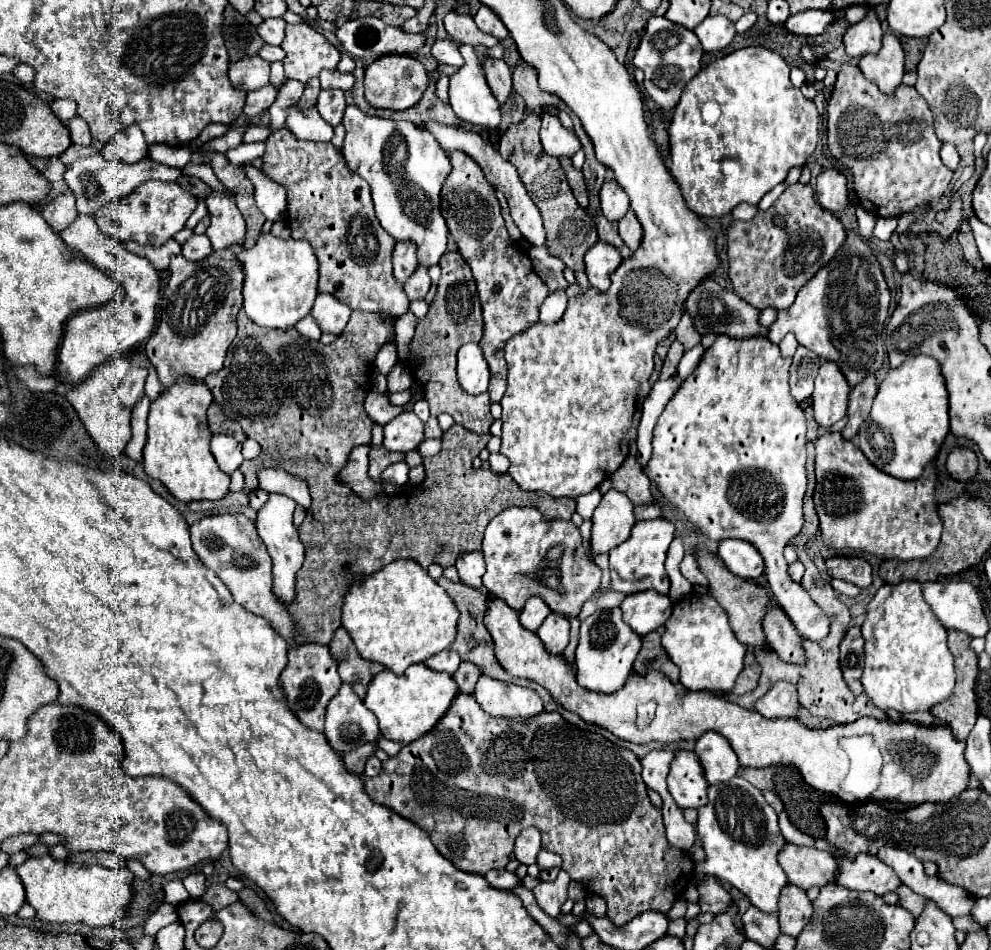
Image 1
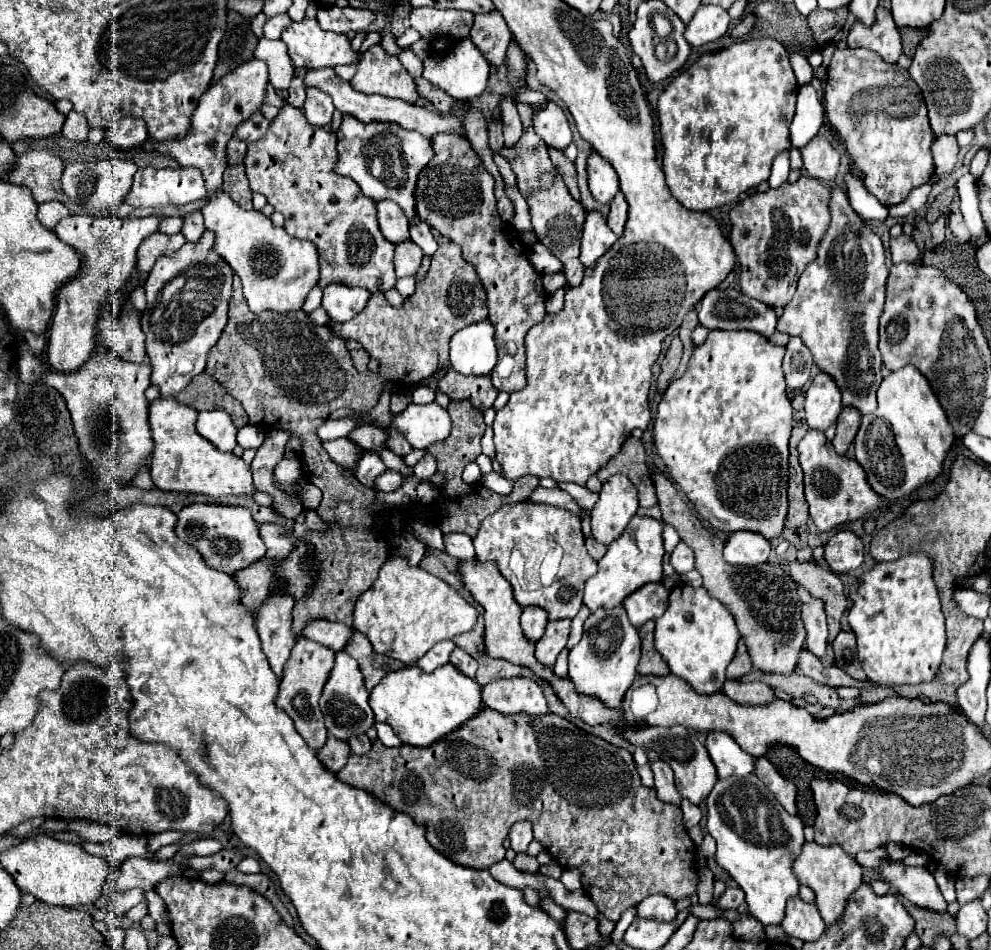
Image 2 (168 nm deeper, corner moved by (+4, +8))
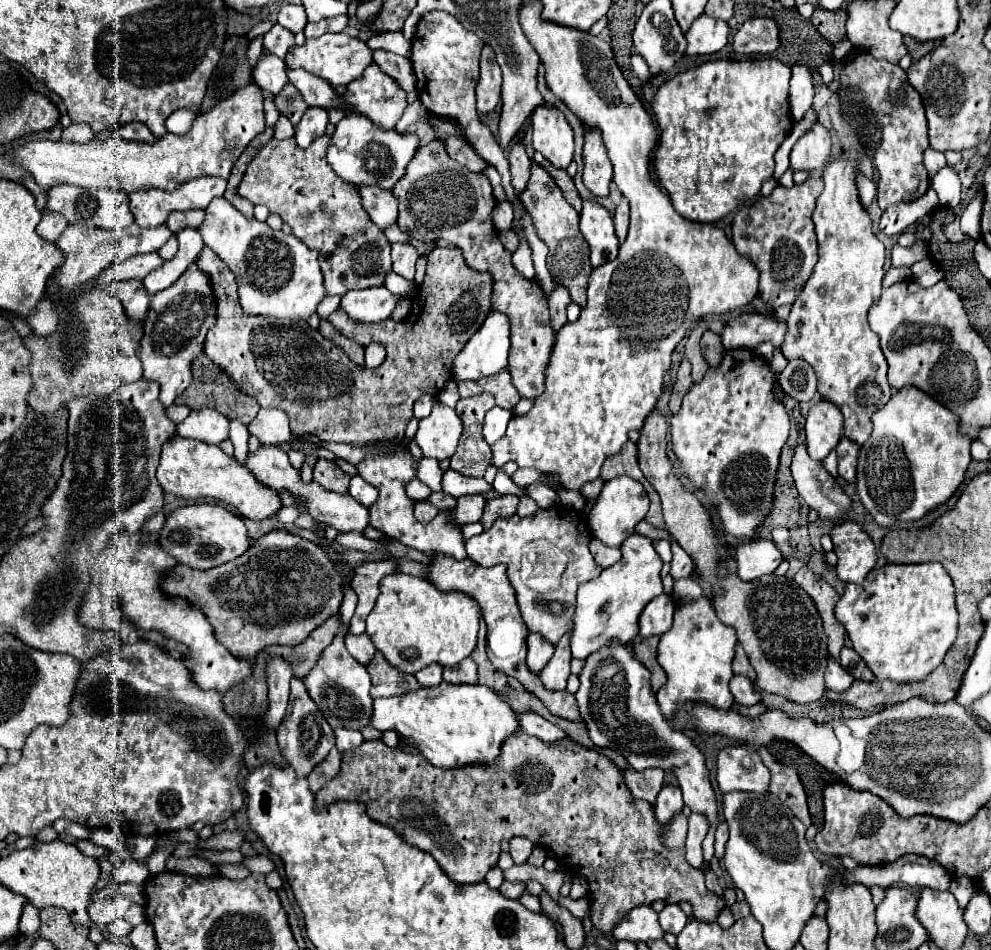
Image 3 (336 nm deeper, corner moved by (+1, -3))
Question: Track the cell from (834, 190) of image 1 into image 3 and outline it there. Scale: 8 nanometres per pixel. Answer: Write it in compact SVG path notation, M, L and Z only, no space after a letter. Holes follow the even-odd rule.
M815 123L811 131L807 131L791 151L791 169L805 169L809 173L817 173L825 167L825 163L831 159L831 139L829 131Z

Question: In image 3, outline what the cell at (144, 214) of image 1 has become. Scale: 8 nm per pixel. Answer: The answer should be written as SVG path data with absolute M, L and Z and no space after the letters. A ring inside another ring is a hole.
M197 177L189 183L183 183L177 191L137 191L133 195L129 195L129 207L131 213L135 217L135 223L141 227L157 227L161 223L165 223L167 215L171 211L187 211L187 209L203 209L211 203L211 199L219 197L225 193L225 179L217 179L217 177Z

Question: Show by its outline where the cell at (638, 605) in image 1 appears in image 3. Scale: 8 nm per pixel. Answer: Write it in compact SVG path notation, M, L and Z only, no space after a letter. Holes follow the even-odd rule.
M663 593L657 599L653 599L641 613L639 627L641 627L641 639L651 635L663 635L673 627L673 613L675 603L673 597Z

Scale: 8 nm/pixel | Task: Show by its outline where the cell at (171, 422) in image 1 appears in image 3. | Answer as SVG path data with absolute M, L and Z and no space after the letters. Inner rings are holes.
M179 435L165 445L157 469L157 479L165 489L165 493L173 493L177 497L191 501L217 499L239 509L243 517L253 521L269 519L283 507L279 493L261 485L247 467L237 463L235 457L229 457L221 449L215 449L195 439L181 439Z

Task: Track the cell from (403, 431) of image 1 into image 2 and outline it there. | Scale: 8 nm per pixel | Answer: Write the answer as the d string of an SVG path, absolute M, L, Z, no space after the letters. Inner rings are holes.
M436 402L432 404L424 404L424 406L418 406L418 404L408 404L406 410L402 410L400 414L396 414L392 418L392 422L388 424L388 428L396 428L414 448L428 448L430 444L434 442L440 442L444 440L448 434L450 434L450 416L444 408L440 408Z

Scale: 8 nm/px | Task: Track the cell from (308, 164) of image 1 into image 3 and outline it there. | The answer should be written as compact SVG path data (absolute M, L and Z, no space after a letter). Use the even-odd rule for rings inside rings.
M329 137L315 139L307 149L299 149L293 139L271 139L261 153L249 163L247 173L237 189L237 193L255 205L267 205L271 213L279 213L285 223L293 227L293 235L299 235L305 245L319 251L319 263L325 277L327 295L345 295L349 289L365 289L383 285L383 277L391 271L391 243L383 235L383 231L365 215L361 207L361 197L357 195L357 187L353 183L335 175L325 159L325 151L329 147Z

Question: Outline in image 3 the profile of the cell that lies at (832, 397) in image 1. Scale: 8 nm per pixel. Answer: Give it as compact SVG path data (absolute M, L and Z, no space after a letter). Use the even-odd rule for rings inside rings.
M815 403L807 415L805 435L807 435L807 453L815 461L823 461L839 443L843 431L841 411L833 403Z

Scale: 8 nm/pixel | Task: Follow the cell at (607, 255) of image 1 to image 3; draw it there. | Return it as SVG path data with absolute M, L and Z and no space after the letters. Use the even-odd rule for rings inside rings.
M583 199L583 211L579 215L579 225L585 241L591 249L591 265L599 267L605 261L617 257L619 241L615 235L611 213L597 201Z

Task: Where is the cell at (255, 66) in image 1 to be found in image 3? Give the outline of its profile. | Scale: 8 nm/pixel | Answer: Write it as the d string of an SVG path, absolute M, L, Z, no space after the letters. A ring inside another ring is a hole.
M257 85L241 87L231 97L217 103L209 113L197 115L191 131L183 137L167 133L155 143L137 143L125 141L119 133L113 133L109 139L93 139L83 145L39 139L19 145L7 157L25 167L43 189L67 183L79 187L105 187L125 191L127 195L149 189L175 191L179 185L195 177L229 177L239 155L265 129L263 99L265 97Z

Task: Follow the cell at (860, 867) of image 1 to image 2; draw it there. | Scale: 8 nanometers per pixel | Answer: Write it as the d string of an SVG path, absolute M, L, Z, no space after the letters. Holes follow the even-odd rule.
M880 860L870 868L872 874L886 880L906 900L922 908L946 912L946 902L931 872L924 868L910 868L896 860Z

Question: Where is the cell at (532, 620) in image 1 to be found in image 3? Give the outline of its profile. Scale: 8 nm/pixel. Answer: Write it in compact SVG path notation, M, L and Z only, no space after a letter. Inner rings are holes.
M529 633L527 637L527 647L529 647L529 653L527 653L527 667L539 675L541 669L549 663L549 659L553 657L553 651L555 647L551 643L545 643L545 639L541 639L541 635L533 635Z

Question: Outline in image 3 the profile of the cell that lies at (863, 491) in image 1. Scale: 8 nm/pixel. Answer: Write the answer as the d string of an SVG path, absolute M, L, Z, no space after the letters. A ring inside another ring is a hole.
M799 443L793 453L791 475L799 495L805 503L819 511L821 519L843 519L851 507L849 497L841 491L837 481L825 471L821 461L809 457L805 443Z

